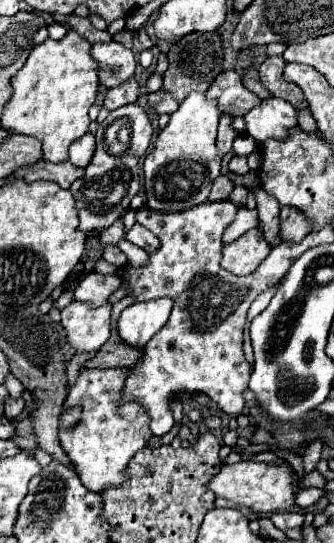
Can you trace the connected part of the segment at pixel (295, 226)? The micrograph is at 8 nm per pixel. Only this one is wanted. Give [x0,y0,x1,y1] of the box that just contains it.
[279,206,309,244]

